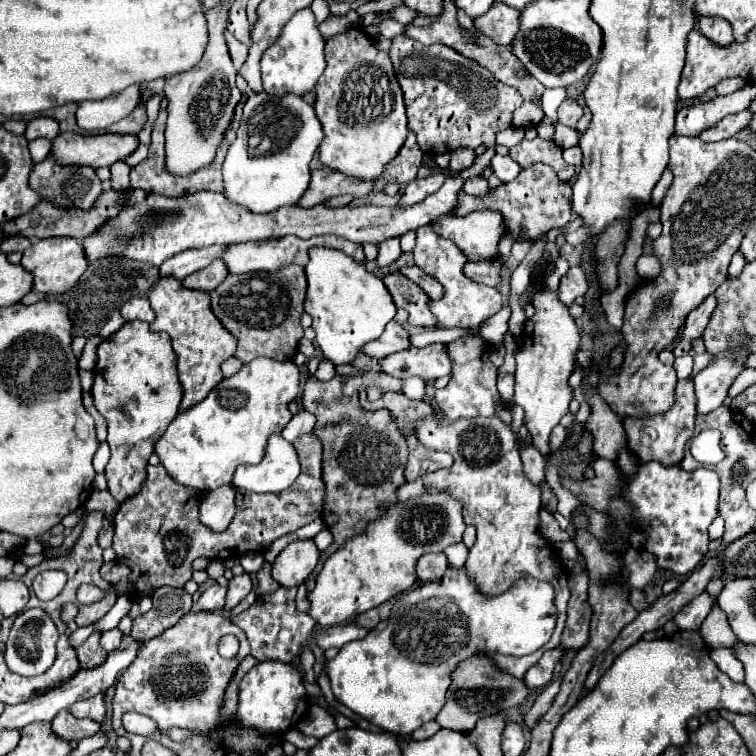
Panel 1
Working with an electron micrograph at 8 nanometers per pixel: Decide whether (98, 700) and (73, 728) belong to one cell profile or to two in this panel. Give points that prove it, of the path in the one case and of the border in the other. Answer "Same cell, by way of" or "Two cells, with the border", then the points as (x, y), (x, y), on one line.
Two cells, with the border (68, 710), (74, 717), (76, 717), (76, 719), (88, 718), (93, 719), (94, 721), (97, 721), (101, 724)

